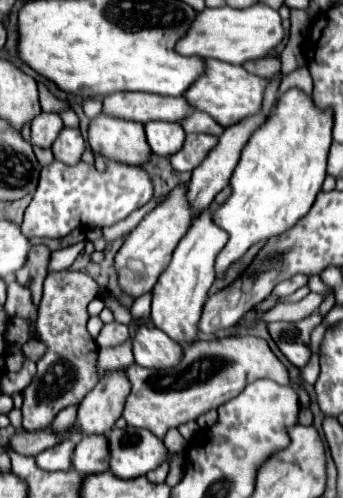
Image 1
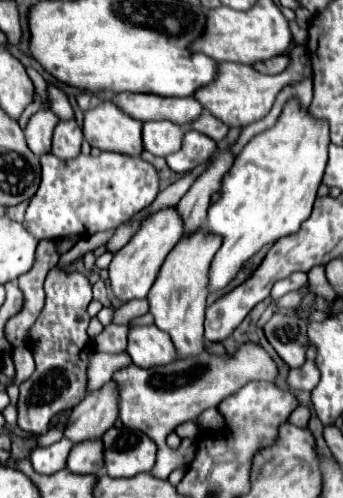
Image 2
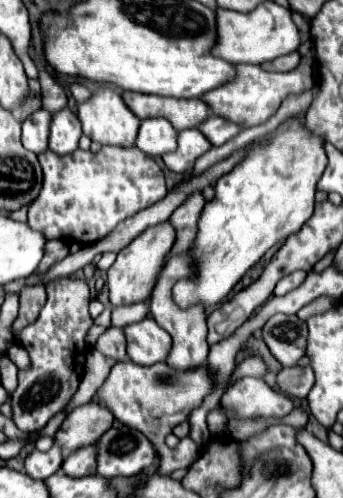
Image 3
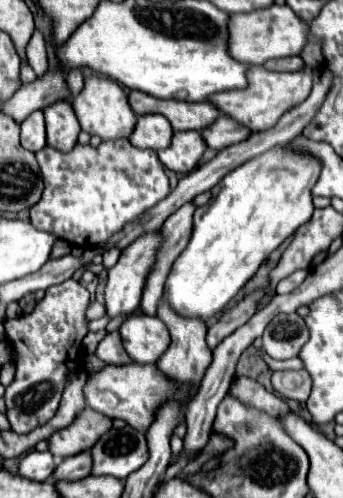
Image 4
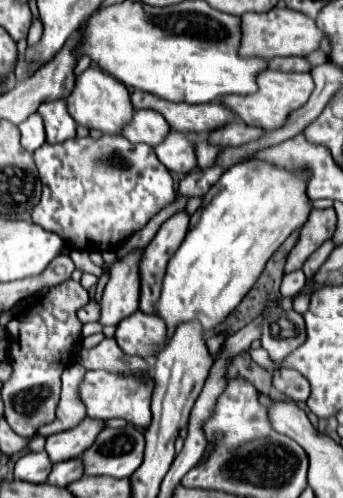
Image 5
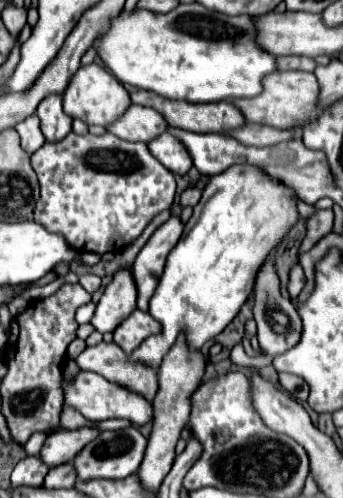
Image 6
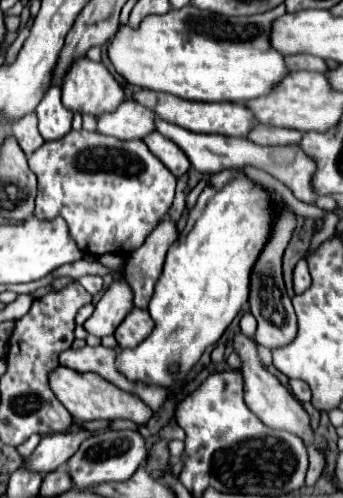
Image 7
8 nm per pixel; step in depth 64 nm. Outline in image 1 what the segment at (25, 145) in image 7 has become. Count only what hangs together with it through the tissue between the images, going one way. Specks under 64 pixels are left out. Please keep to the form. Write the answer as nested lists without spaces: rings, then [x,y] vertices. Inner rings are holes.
[[[42,112],[38,118],[32,120],[32,142],[40,148],[50,148],[60,134],[60,128],[64,128],[64,122],[58,114],[46,114]]]

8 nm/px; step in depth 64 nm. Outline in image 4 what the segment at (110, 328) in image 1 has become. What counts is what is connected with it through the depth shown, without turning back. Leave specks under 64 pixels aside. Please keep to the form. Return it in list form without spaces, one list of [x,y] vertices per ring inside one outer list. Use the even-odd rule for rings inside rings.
[[[110,332],[102,338],[102,342],[96,348],[96,356],[104,360],[106,364],[130,364],[132,362],[132,358],[124,352],[118,332]]]

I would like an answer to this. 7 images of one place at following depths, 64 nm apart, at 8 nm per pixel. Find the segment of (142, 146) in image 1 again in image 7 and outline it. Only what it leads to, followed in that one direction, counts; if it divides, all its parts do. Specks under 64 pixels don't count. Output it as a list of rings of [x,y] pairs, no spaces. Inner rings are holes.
[[[82,56],[64,76],[62,82],[62,104],[70,112],[78,114],[90,114],[94,118],[100,118],[104,112],[114,112],[122,102],[126,100],[124,88],[116,82],[116,78],[108,72],[108,68],[102,62],[92,62],[86,56]]]

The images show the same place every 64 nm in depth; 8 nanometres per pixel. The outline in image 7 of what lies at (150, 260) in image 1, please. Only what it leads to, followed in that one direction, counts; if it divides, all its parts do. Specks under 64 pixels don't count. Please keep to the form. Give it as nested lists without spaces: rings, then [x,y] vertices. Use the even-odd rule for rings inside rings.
[[[124,276],[114,280],[110,288],[104,292],[104,296],[98,300],[94,314],[86,320],[84,328],[88,334],[94,336],[110,336],[114,334],[116,326],[128,316],[128,312],[134,308],[132,304],[132,288],[128,288]]]

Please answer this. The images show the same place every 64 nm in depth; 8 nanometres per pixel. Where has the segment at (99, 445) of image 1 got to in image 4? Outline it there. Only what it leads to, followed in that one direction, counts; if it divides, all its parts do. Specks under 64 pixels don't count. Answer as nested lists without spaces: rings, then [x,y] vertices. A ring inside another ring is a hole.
[[[80,452],[68,460],[62,460],[52,474],[54,480],[80,480],[92,472],[92,456],[88,452]]]

